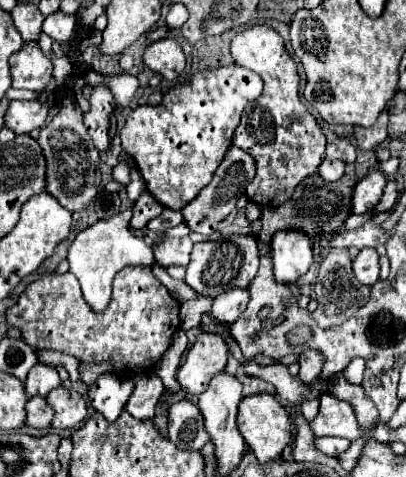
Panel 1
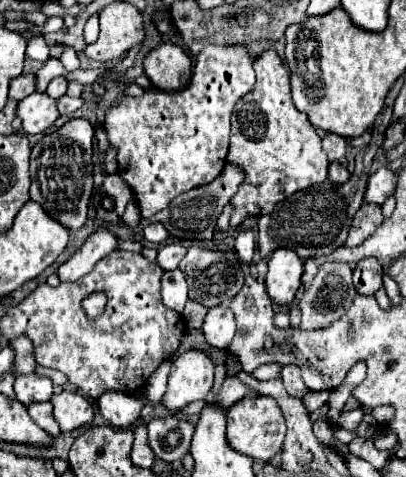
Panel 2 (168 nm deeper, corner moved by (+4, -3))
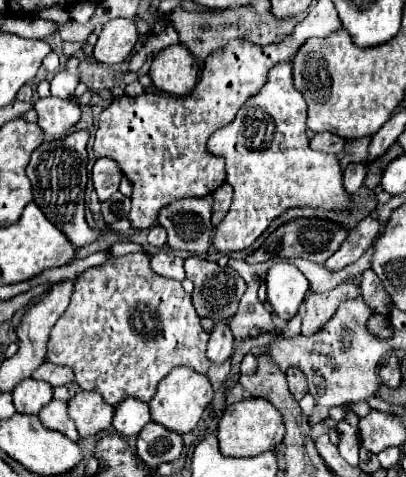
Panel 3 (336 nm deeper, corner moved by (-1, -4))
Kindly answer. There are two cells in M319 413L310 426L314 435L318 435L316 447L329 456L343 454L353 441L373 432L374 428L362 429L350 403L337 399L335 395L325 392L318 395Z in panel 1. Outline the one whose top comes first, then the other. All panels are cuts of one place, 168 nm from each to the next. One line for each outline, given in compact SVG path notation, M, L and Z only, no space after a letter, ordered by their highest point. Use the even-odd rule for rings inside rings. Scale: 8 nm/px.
M328 392L318 395L318 399L320 400L319 413L310 421L314 435L346 438L353 442L373 432L374 428L359 427L354 407L351 407L350 403L337 399L335 395Z
M332 436L318 437L316 447L329 456L339 456L352 445L352 441L346 438L334 438Z

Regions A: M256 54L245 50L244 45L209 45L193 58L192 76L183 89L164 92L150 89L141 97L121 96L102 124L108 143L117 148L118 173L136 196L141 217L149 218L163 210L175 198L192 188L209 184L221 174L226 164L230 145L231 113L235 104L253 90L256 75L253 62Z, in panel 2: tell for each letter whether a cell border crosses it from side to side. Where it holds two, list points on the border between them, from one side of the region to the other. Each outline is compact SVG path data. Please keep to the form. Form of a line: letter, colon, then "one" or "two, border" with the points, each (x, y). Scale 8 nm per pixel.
A: one

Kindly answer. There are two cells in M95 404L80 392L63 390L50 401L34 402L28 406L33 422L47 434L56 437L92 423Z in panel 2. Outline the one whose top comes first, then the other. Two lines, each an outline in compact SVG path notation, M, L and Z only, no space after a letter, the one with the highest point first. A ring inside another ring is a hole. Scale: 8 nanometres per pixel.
M63 390L50 398L54 411L53 416L61 432L70 432L83 425L92 423L95 404L80 392Z
M51 401L34 402L28 406L29 416L33 419L33 422L39 426L42 430L45 430L47 434L52 437L56 437L62 434L59 424L55 421L53 416L53 405Z

